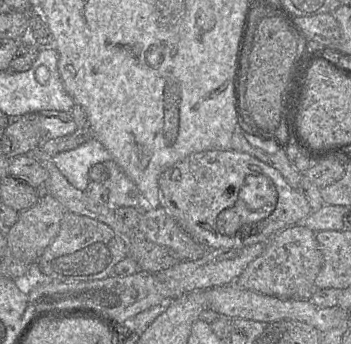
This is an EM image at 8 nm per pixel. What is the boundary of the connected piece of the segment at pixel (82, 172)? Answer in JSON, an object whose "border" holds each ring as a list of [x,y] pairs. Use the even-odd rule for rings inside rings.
{"border":[[[92,139],[75,149],[54,155],[52,161],[73,187],[84,191],[90,182],[89,169],[98,163],[113,159],[100,142]]]}

